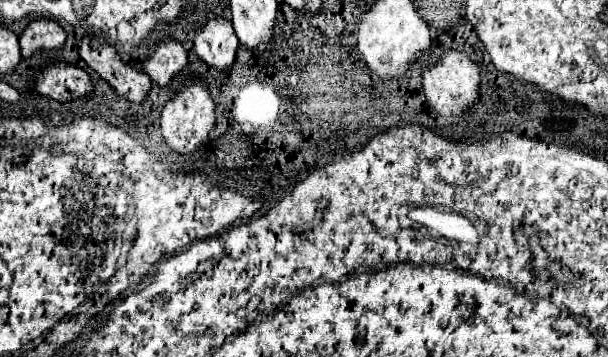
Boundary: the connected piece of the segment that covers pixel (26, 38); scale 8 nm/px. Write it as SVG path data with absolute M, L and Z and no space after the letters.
M33 20L27 24L23 34L19 36L23 58L33 56L39 48L57 50L65 44L65 30L55 20Z

